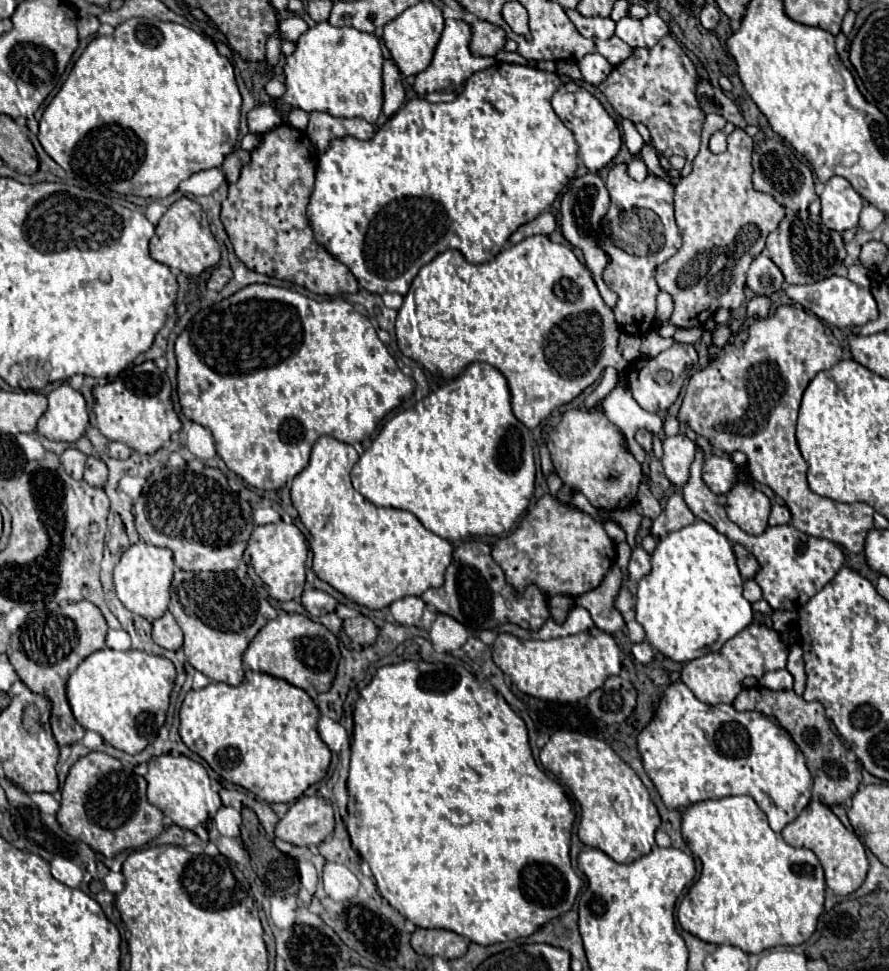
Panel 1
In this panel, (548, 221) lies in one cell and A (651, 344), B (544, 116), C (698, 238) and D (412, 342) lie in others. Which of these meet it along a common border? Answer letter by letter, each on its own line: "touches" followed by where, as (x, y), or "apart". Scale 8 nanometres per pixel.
A: apart
B: touches (525, 223)
C: apart
D: touches (530, 236)

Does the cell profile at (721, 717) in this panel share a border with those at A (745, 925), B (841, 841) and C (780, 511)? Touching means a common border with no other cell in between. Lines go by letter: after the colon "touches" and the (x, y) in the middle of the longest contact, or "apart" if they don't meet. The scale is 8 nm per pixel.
A: touches (738, 795)
B: touches (797, 816)
C: apart

